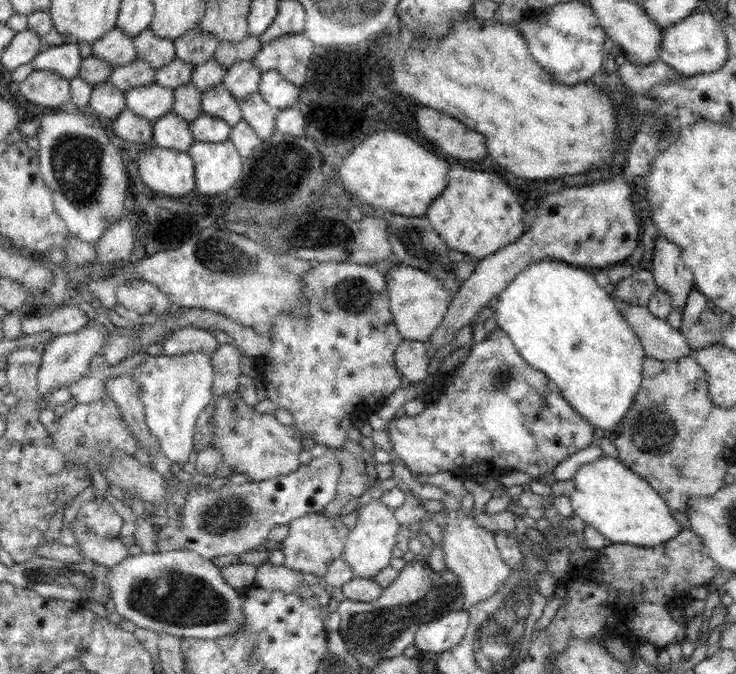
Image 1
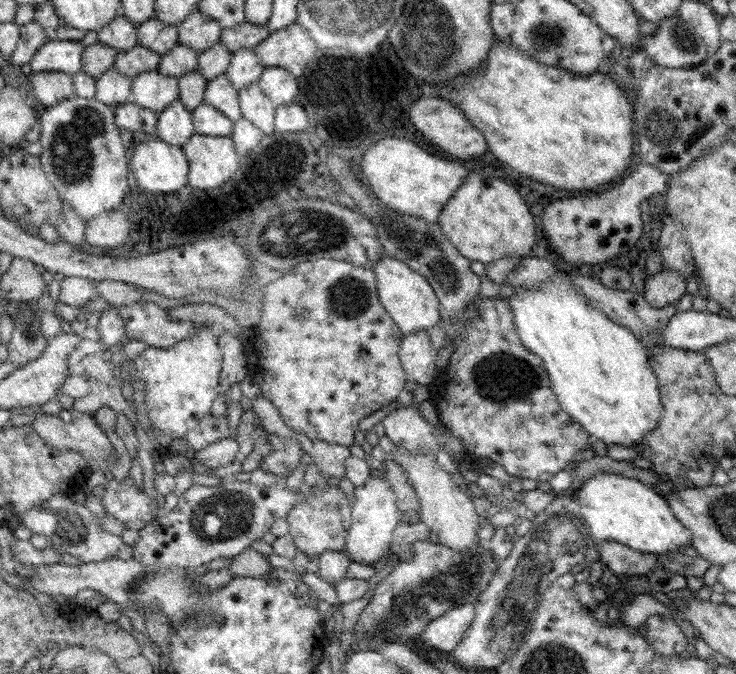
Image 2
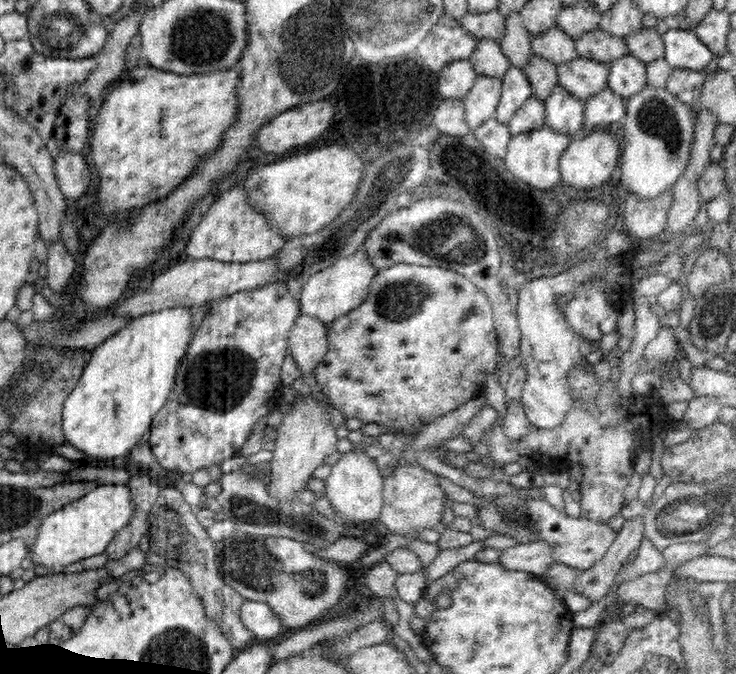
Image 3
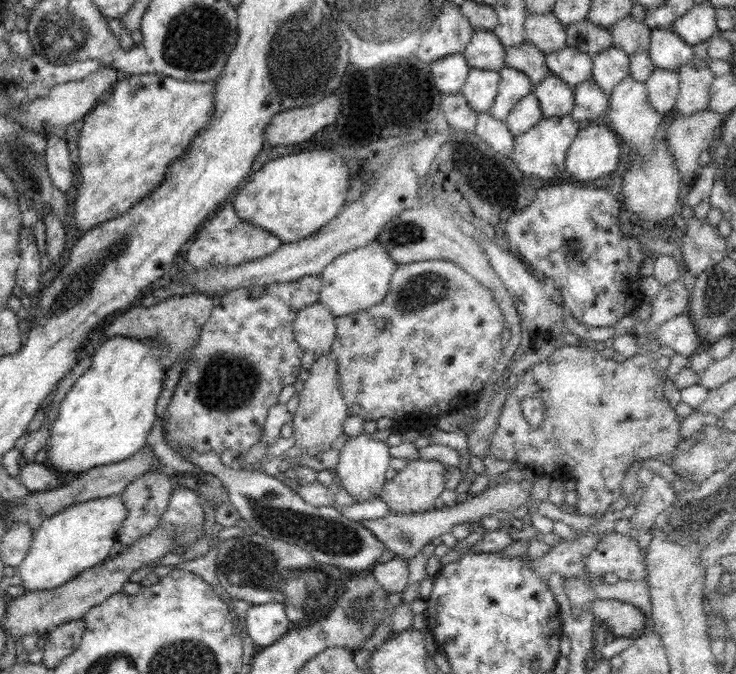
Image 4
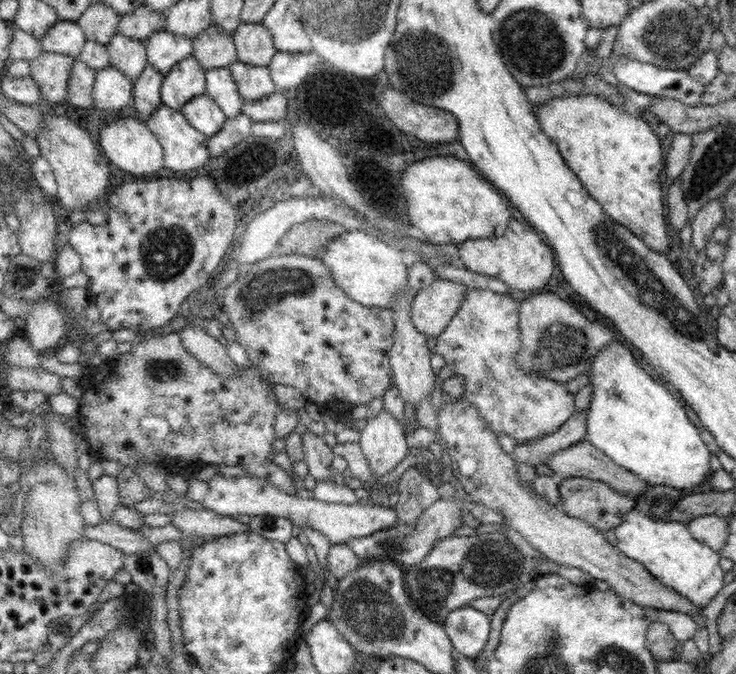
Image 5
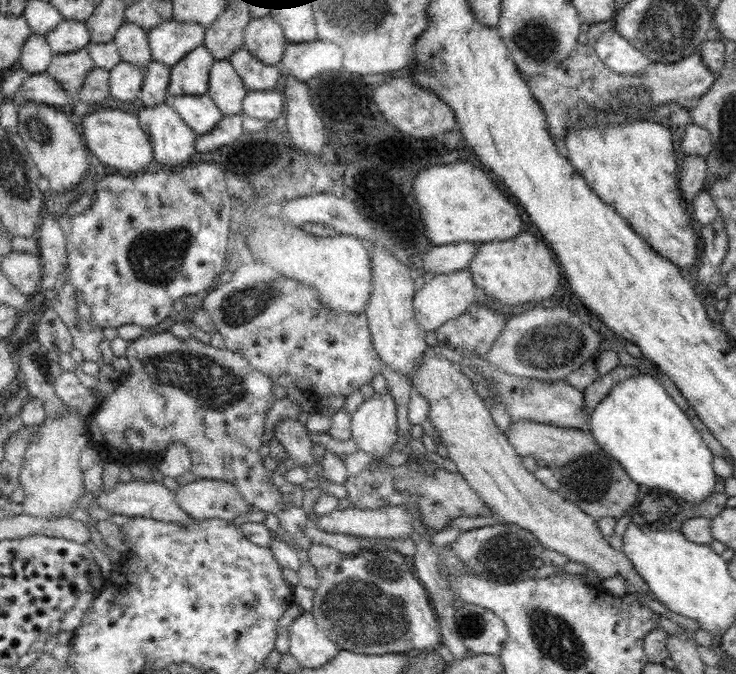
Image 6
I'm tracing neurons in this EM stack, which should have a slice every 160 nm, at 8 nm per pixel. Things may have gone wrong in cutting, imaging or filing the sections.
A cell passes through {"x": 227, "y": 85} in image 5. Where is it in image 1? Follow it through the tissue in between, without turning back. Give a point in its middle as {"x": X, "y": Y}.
{"x": 218, "y": 102}

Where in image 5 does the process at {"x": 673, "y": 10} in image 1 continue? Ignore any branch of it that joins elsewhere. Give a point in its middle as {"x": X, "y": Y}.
{"x": 603, "y": 5}

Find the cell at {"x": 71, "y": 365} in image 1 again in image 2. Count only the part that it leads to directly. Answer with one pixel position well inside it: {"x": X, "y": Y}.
{"x": 35, "y": 384}

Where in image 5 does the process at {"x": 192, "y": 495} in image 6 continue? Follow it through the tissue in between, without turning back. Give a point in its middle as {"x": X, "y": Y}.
{"x": 242, "y": 496}

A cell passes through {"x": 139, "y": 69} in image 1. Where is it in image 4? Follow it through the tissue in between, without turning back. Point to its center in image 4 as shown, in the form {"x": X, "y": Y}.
{"x": 584, "y": 37}

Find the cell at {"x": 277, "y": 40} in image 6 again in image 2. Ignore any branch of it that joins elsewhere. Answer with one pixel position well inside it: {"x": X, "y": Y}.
{"x": 246, "y": 69}

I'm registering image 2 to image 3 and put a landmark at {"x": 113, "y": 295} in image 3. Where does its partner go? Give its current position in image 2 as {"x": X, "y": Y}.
{"x": 620, "y": 293}

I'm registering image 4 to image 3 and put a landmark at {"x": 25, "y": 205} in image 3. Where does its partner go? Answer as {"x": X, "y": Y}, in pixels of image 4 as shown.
{"x": 24, "y": 205}

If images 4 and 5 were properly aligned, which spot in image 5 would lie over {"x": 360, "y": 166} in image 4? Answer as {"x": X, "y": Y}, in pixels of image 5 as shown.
{"x": 374, "y": 165}

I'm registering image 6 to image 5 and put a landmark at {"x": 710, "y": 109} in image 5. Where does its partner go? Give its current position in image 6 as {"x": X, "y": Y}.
{"x": 711, "y": 102}

